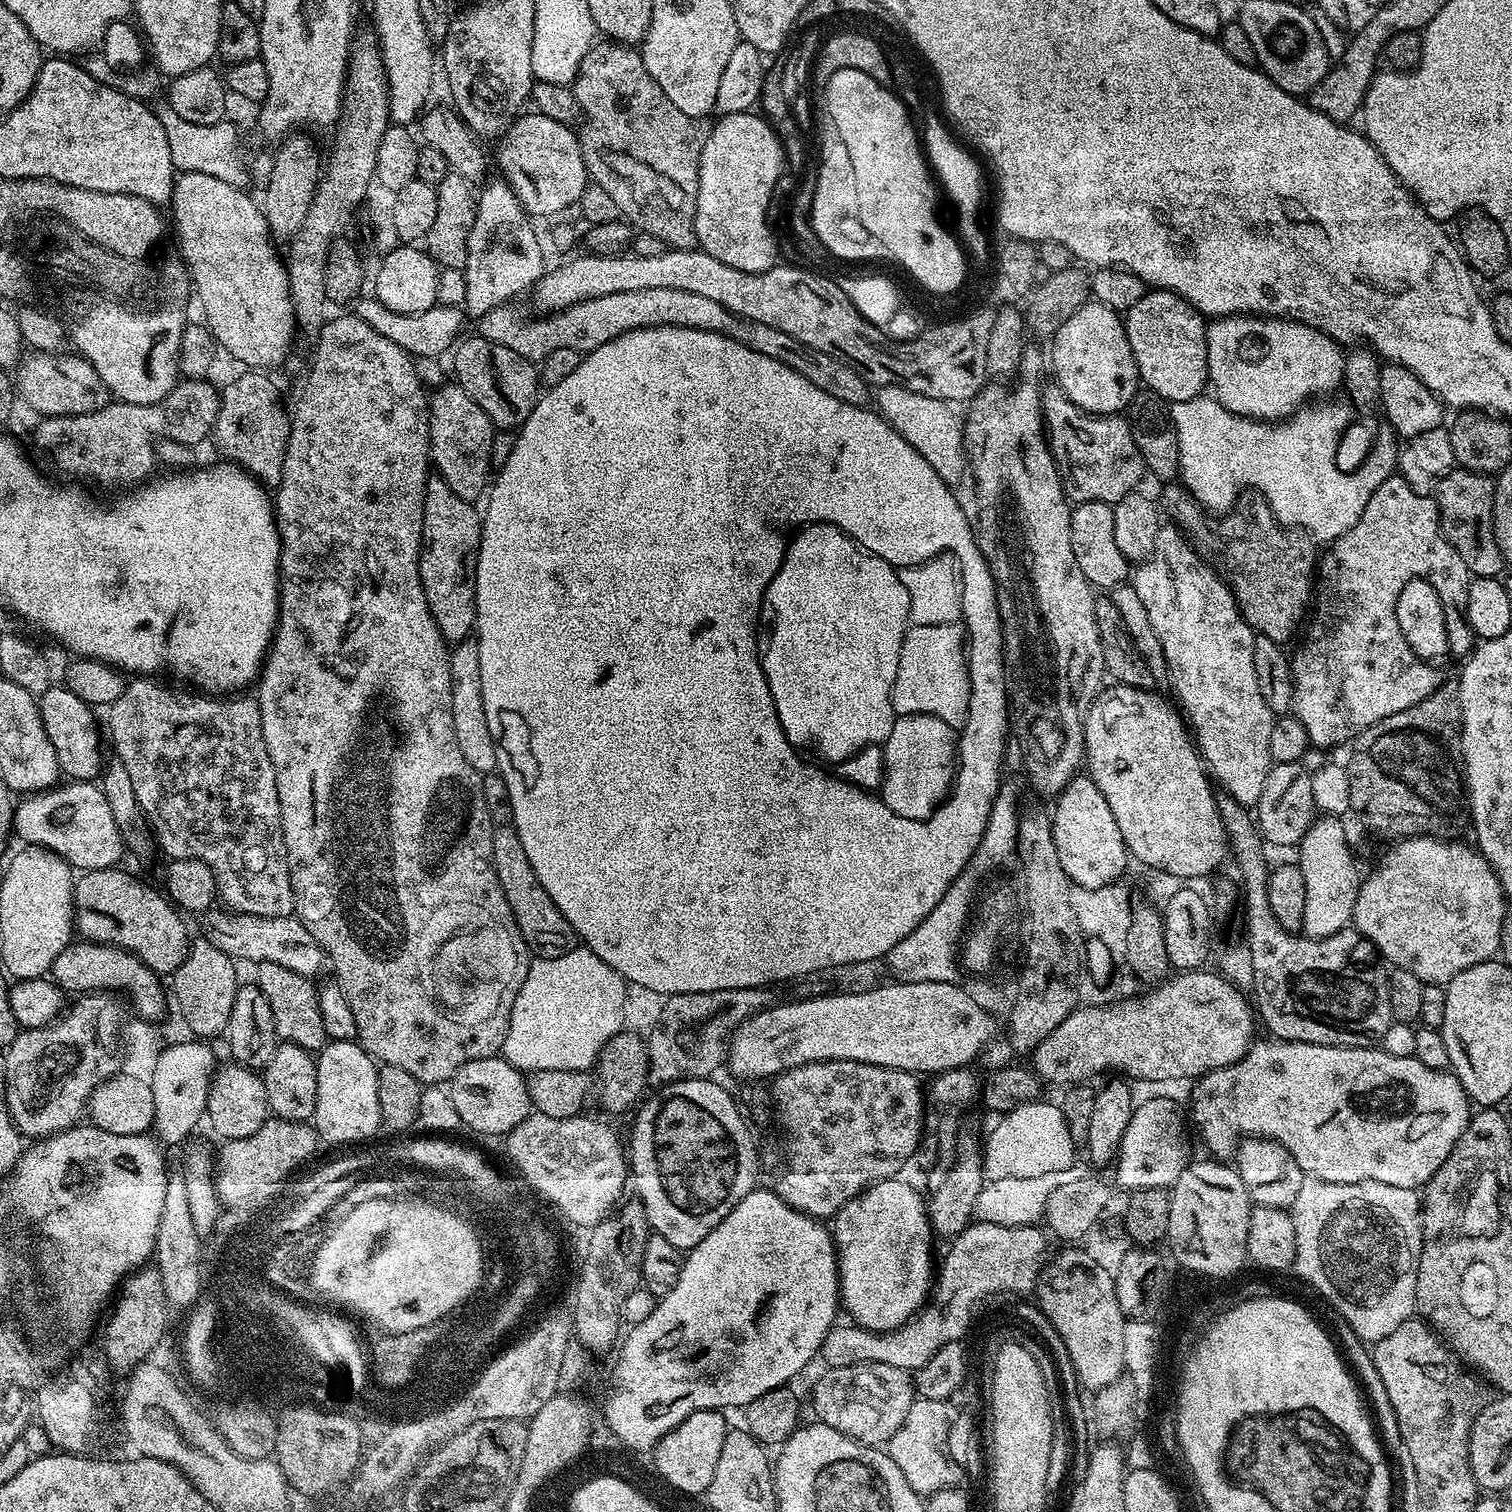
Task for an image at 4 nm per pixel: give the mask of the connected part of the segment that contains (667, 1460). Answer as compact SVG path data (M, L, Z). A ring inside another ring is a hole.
M720 1410L695 1412L656 1443L654 1468L663 1470L669 1480L680 1484L688 1496L699 1497L707 1491L714 1472L718 1470L718 1460L722 1458L722 1444L726 1442L726 1434L730 1430L730 1424L724 1421L724 1416L725 1413Z

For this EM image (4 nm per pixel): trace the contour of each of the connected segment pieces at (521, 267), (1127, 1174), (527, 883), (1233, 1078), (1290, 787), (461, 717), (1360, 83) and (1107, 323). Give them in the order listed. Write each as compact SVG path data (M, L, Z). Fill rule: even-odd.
M502 180L479 193L463 267L466 278L463 307L469 317L479 318L500 304L509 303L513 299L511 296L520 296L524 291L525 295L544 275L544 254L531 223L520 199Z
M1152 1096L1135 1105L1132 1117L1118 1145L1114 1161L1116 1182L1128 1192L1138 1189L1168 1188L1176 1183L1182 1170L1192 1158L1188 1146L1188 1132L1184 1129L1186 1116L1168 1096Z
M496 826L492 830L492 861L498 874L498 882L502 886L502 894L506 894L506 902L514 914L514 922L528 943L529 953L540 958L558 958L578 947L578 937L574 926L558 910L554 898L546 894L546 886L538 882L538 874L534 874L534 866L530 866L530 858L526 858L526 849L522 846L522 838L518 838L515 827Z
M1267 1038L1268 1040L1257 1039L1249 1048L1248 1053L1243 1056L1238 1062L1234 1062L1230 1066L1222 1066L1213 1072L1207 1072L1204 1076L1199 1077L1191 1085L1192 1088L1192 1116L1190 1112L1190 1120L1196 1123L1196 1128L1200 1131L1200 1136L1204 1139L1204 1144L1209 1148L1211 1155L1216 1158L1228 1158L1236 1151L1236 1145L1240 1143L1242 1138L1250 1136L1258 1136L1265 1140L1276 1140L1282 1146L1286 1146L1286 1150L1290 1150L1290 1154L1294 1158L1294 1162L1298 1162L1298 1166L1308 1176L1316 1176L1320 1180L1326 1182L1366 1182L1373 1180L1374 1182L1386 1182L1386 1186L1402 1186L1403 1188L1414 1188L1417 1190L1423 1189L1427 1184L1428 1179L1432 1177L1438 1170L1438 1166L1442 1166L1442 1162L1446 1162L1446 1158L1450 1154L1450 1150L1454 1150L1455 1143L1458 1138L1461 1138L1462 1132L1466 1130L1470 1119L1470 1101L1468 1095L1465 1094L1464 1088L1460 1085L1460 1079L1448 1070L1430 1070L1430 1066L1422 1066L1422 1062L1418 1062L1415 1056L1407 1056L1406 1058L1394 1058L1394 1054L1386 1054L1379 1047L1373 1046L1370 1048L1339 1048L1338 1046L1330 1046L1329 1044L1311 1044L1310 1042L1298 1042L1297 1040L1278 1040L1275 1038Z
M1273 763L1270 774L1266 778L1266 786L1262 786L1262 798L1254 805L1254 817L1259 827L1260 835L1269 845L1277 844L1280 848L1299 845L1300 839L1310 830L1313 820L1317 819L1318 809L1314 802L1314 786L1312 772L1303 768L1303 763L1279 764Z
M475 638L460 641L451 649L450 662L450 714L454 714L454 738L458 738L458 747L462 749L462 758L474 766L481 774L497 771L496 747L486 722L486 706L482 706L482 666L478 662L478 642Z
M1384 7L1375 9L1373 20L1343 49L1344 57L1341 58L1340 65L1337 68L1336 65L1329 67L1326 78L1322 78L1322 82L1318 82L1318 86L1314 86L1314 90L1307 93L1306 103L1324 114L1326 118L1347 125L1348 119L1355 112L1357 115L1361 111L1364 96L1372 85L1372 77L1378 68L1376 51L1379 53L1385 47L1394 32L1396 32L1396 22L1388 22L1388 16L1384 16Z
M1087 302L1072 314L1066 322L1062 323L1062 326L1054 336L1051 337L1050 343L1052 343L1052 360L1050 356L1050 368L1056 371L1055 383L1066 394L1066 398L1070 398L1070 402L1074 402L1074 406L1078 406L1083 412L1090 412L1093 416L1115 416L1123 413L1128 407L1128 403L1136 397L1138 389L1141 387L1142 381L1138 374L1138 366L1134 362L1134 354L1130 350L1130 342L1126 338L1126 330L1124 329L1124 322L1121 313L1115 312L1112 308L1107 308L1105 304L1099 302Z

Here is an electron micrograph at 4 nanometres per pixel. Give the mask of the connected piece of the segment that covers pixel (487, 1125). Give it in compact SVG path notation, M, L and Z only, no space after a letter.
M499 1055L465 1062L452 1077L450 1091L463 1127L488 1136L503 1137L534 1112L525 1073Z

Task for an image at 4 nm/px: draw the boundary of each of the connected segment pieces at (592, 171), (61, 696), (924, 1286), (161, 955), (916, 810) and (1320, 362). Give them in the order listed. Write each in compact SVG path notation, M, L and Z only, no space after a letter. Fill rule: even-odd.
M593 43L571 90L582 113L580 149L591 183L602 186L633 229L662 238L668 248L694 248L700 146L693 117L682 114L650 78L635 47Z
M53 686L46 690L46 694L42 694L38 698L38 703L40 706L40 717L42 718L42 726L46 730L46 738L50 738L50 743L54 746L54 754L58 754L58 762L60 763L61 773L65 777L71 778L72 780L87 780L89 782L95 781L99 777L102 771L102 755L100 756L100 732L102 736L102 728L96 725L96 716L94 713L93 705L82 702L82 698L75 696L72 691L66 686Z
M901 1178L890 1180L878 1180L875 1184L868 1185L859 1196L852 1200L847 1200L834 1217L834 1239L836 1241L836 1254L840 1262L840 1298L843 1311L849 1312L851 1319L859 1324L861 1328L871 1332L894 1332L902 1325L907 1324L913 1316L919 1313L920 1309L928 1303L930 1293L934 1287L934 1260L932 1264L932 1240L934 1233L932 1223L928 1220L928 1206L925 1197L920 1197L920 1192L916 1188L911 1188L906 1181Z
M123 867L103 868L93 872L80 872L72 885L72 910L74 913L74 928L83 939L92 940L95 944L115 944L117 948L124 948L133 952L151 972L157 974L171 974L182 966L188 953L190 935L184 925L185 917L178 913L178 909L159 887L151 888L143 884L136 876L123 872Z
M928 714L898 716L890 738L882 746L884 773L880 785L880 797L884 805L899 817L910 821L928 820L947 799L958 769L959 739L955 727Z
M1241 314L1213 319L1207 330L1211 391L1220 405L1237 417L1279 422L1313 398L1341 387L1345 349L1309 324Z

